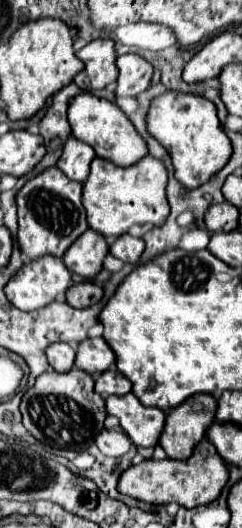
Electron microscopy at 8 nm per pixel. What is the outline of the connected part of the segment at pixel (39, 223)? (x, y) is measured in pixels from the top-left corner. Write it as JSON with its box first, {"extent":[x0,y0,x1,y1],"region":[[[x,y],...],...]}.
{"extent":[16,168,88,260],"region":[[[48,168],[26,182],[16,196],[18,202],[18,244],[28,260],[46,254],[62,258],[62,254],[88,230],[86,210],[82,206],[82,184],[66,178],[58,168]]]}

